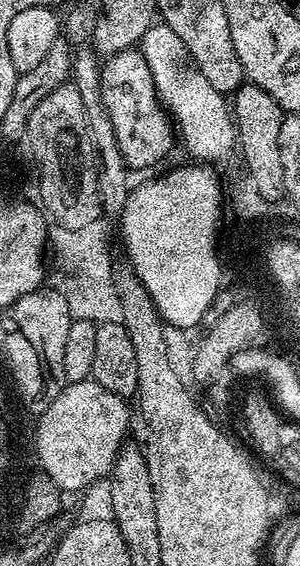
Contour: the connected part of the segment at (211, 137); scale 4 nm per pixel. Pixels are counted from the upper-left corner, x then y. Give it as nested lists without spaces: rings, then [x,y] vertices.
[[[161,22],[155,23],[154,27],[148,30],[148,34],[144,34],[140,51],[152,70],[158,99],[168,109],[173,123],[176,125],[181,147],[183,144],[186,147],[187,154],[194,156],[190,158],[198,162],[214,162],[210,160],[226,160],[230,155],[235,155],[236,133],[231,105],[228,103],[227,97],[223,93],[212,90],[208,78],[204,78],[204,74],[200,74],[193,63],[188,62],[186,47],[184,42],[180,42],[178,35],[168,25]]]

